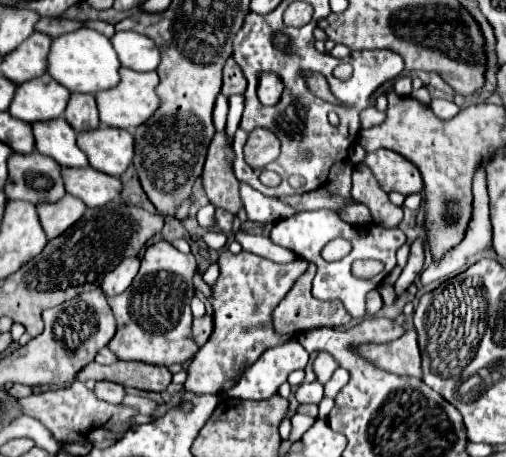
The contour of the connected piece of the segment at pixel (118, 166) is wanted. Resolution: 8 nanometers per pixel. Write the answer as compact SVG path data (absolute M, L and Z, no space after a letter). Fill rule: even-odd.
M100 126L92 132L80 132L78 146L88 156L88 162L92 168L110 176L122 176L130 168L132 158L134 158L134 136L128 130L120 130L120 128Z

